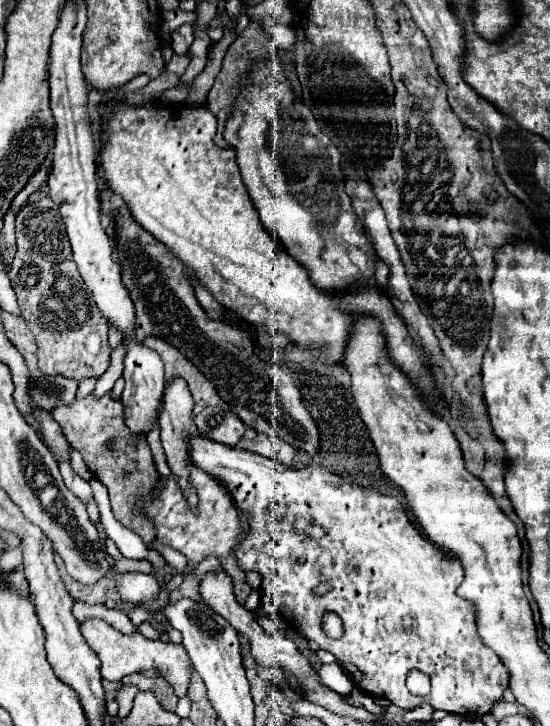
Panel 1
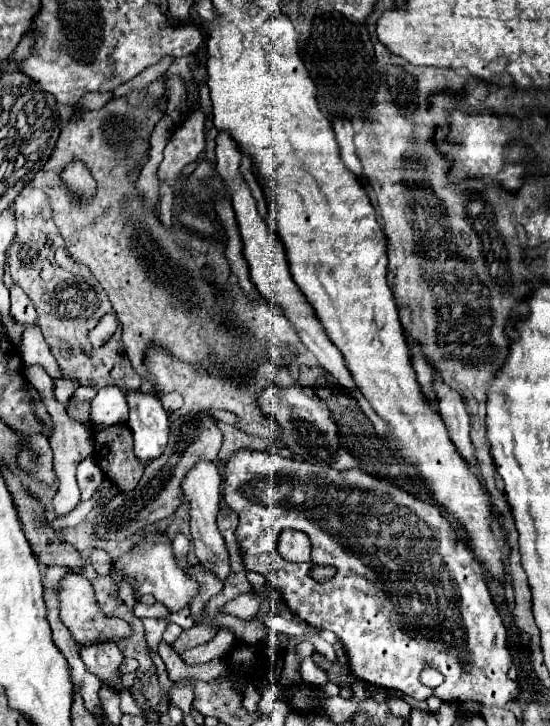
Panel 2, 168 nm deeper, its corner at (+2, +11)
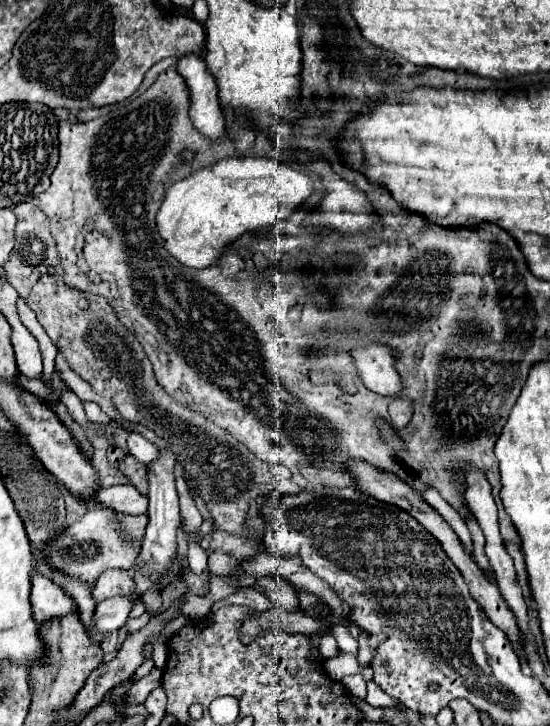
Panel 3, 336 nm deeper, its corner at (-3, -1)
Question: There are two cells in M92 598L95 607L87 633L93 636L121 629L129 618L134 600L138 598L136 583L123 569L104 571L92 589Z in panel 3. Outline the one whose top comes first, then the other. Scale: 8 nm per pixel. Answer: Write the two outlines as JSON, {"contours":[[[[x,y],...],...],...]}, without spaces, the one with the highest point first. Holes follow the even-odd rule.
{"contours":[[[[123,569],[104,571],[99,576],[94,589],[92,589],[94,601],[115,597],[129,597],[131,600],[138,598],[136,583],[132,579],[131,574]]],[[[115,597],[95,601],[92,621],[87,625],[87,633],[93,636],[97,633],[110,632],[123,628],[129,618],[134,600],[129,597]]]]}

